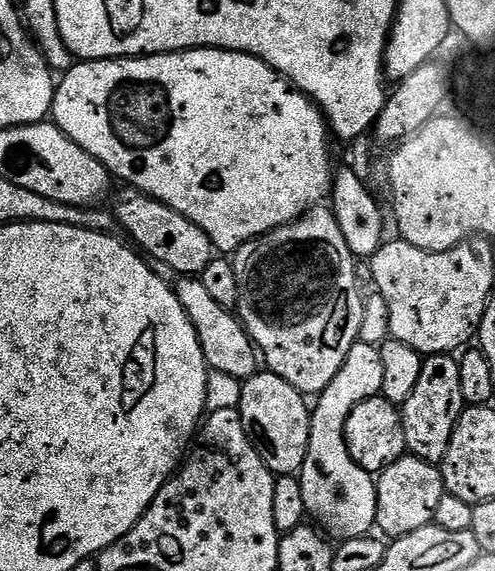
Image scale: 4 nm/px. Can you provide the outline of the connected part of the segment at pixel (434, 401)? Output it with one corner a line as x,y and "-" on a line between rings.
453,354
423,358
416,389
412,389
412,397
408,397
408,401
401,404
400,410
407,452
429,463
442,464
452,441
452,433
464,410
458,359

